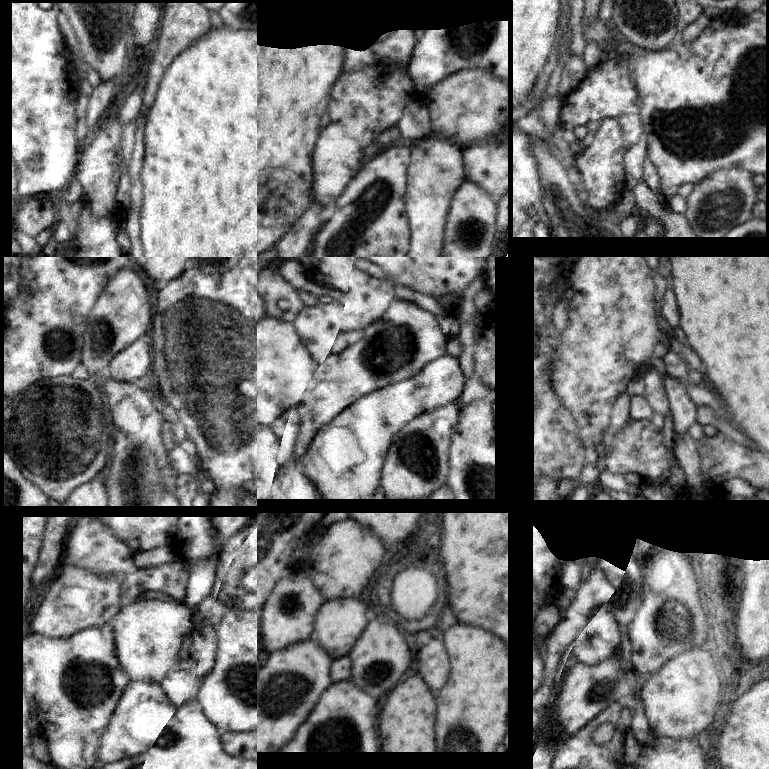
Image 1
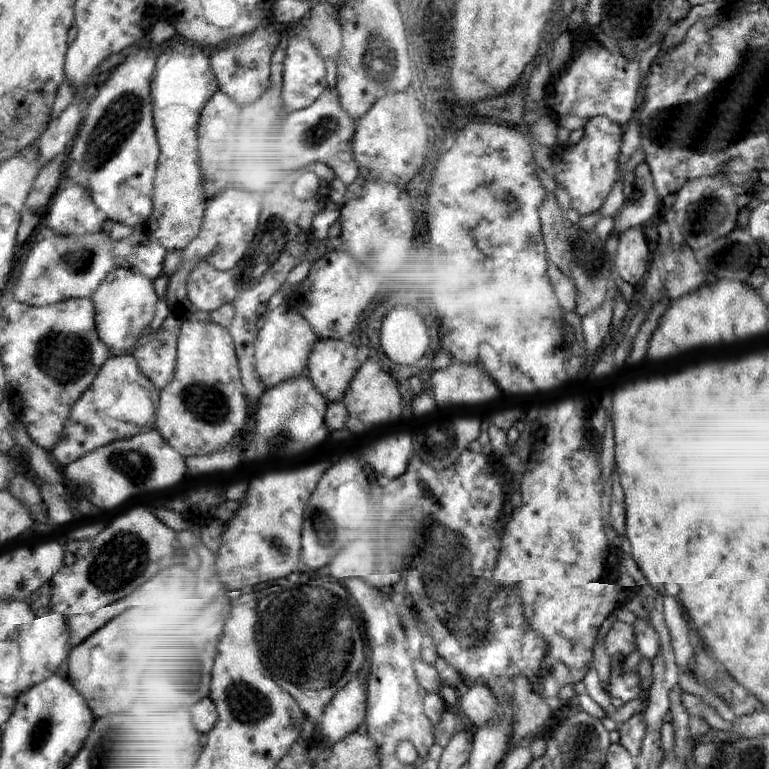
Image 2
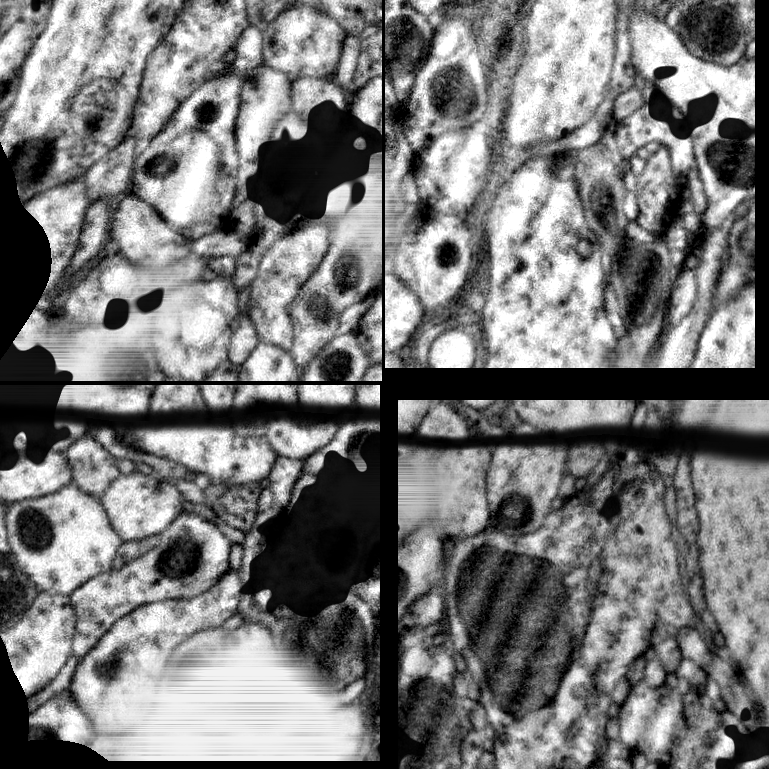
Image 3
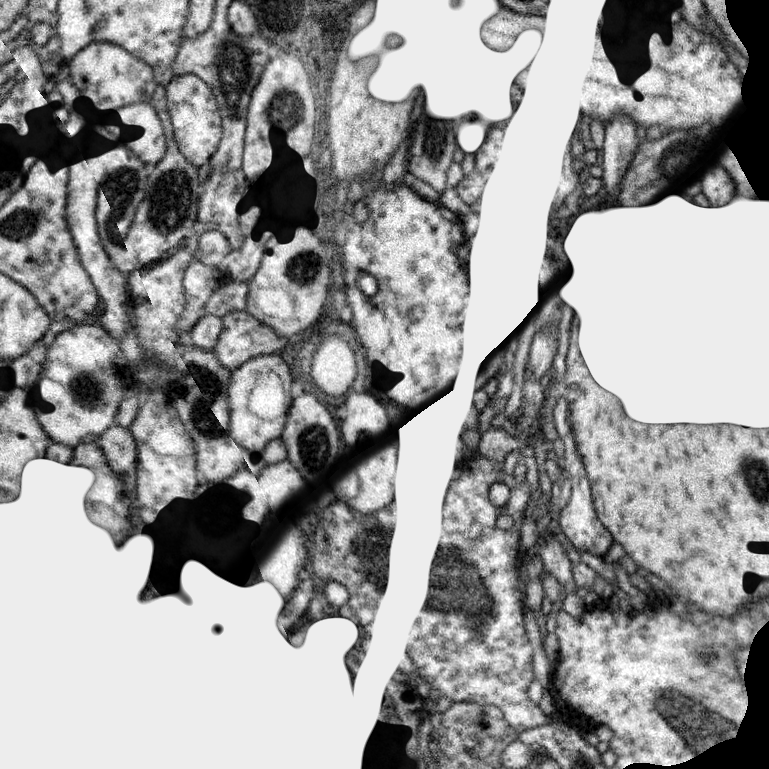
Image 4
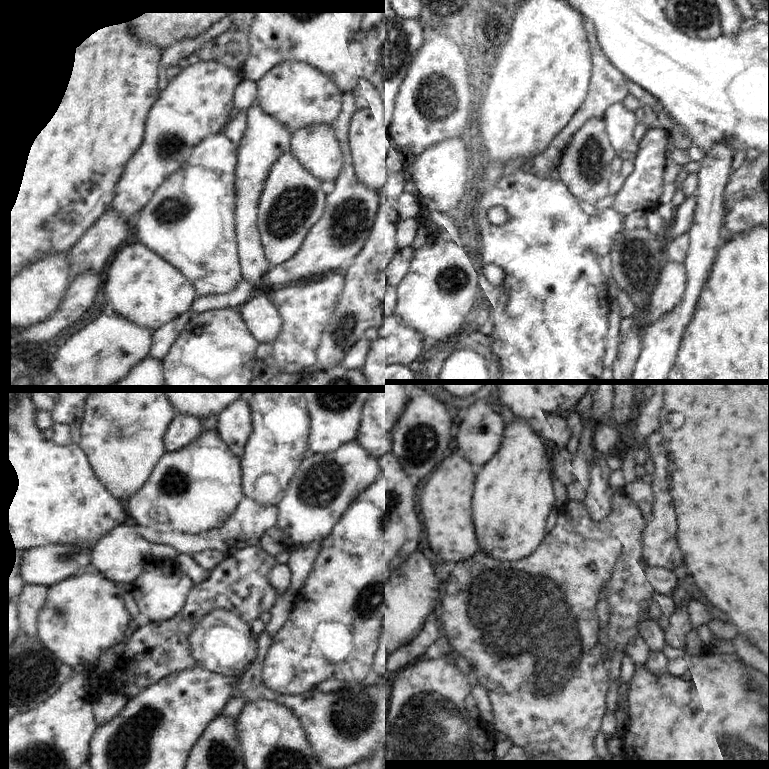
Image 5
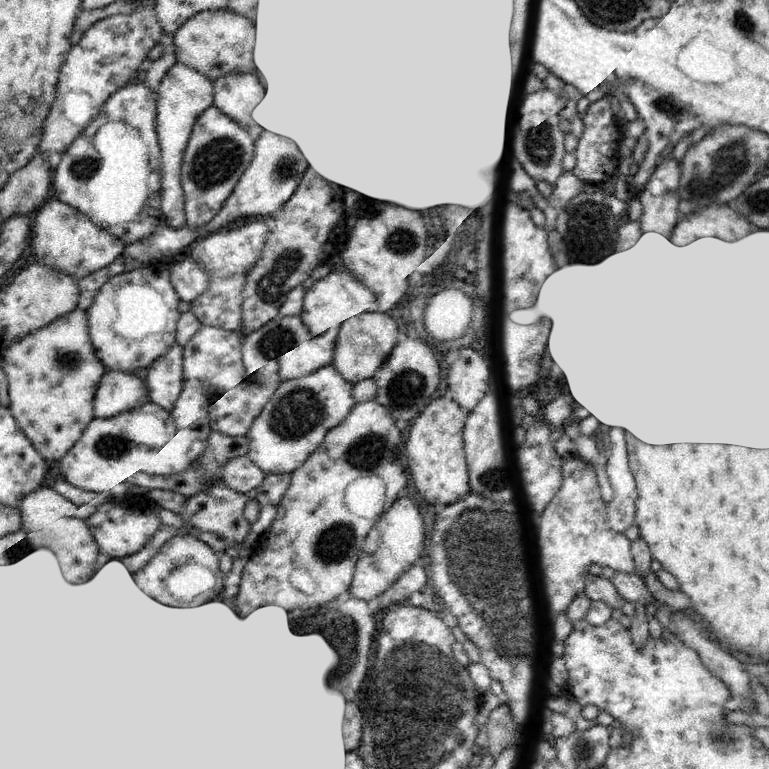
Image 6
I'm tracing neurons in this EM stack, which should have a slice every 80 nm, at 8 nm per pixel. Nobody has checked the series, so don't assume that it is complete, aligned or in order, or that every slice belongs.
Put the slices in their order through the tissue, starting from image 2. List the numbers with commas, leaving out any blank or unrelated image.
2, 1, 3, 6, 5, 4

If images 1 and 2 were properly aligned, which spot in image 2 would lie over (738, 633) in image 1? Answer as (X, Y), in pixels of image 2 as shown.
(444, 88)

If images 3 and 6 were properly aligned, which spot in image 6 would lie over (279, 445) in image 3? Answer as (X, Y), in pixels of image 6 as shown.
(268, 458)

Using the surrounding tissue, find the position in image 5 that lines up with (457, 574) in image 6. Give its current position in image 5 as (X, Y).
(468, 627)

